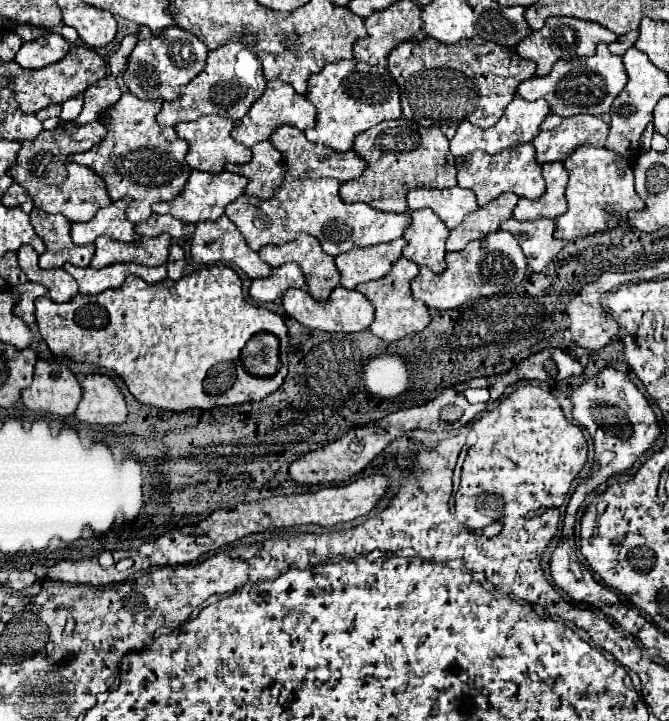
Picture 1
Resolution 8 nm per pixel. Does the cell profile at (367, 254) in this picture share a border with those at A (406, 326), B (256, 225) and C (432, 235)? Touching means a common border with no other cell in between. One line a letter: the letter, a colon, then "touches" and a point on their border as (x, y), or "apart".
A: touches (378, 277)
B: touches (368, 245)
C: touches (405, 246)

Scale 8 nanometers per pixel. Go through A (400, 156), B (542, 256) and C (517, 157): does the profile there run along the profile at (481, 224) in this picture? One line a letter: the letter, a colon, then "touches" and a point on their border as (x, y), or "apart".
A: apart
B: touches (504, 221)
C: touches (500, 195)

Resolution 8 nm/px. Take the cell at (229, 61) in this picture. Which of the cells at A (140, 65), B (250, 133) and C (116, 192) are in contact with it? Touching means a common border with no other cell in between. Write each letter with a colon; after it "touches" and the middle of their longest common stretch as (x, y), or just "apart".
A: touches (189, 81)
B: touches (253, 102)
C: touches (157, 122)

